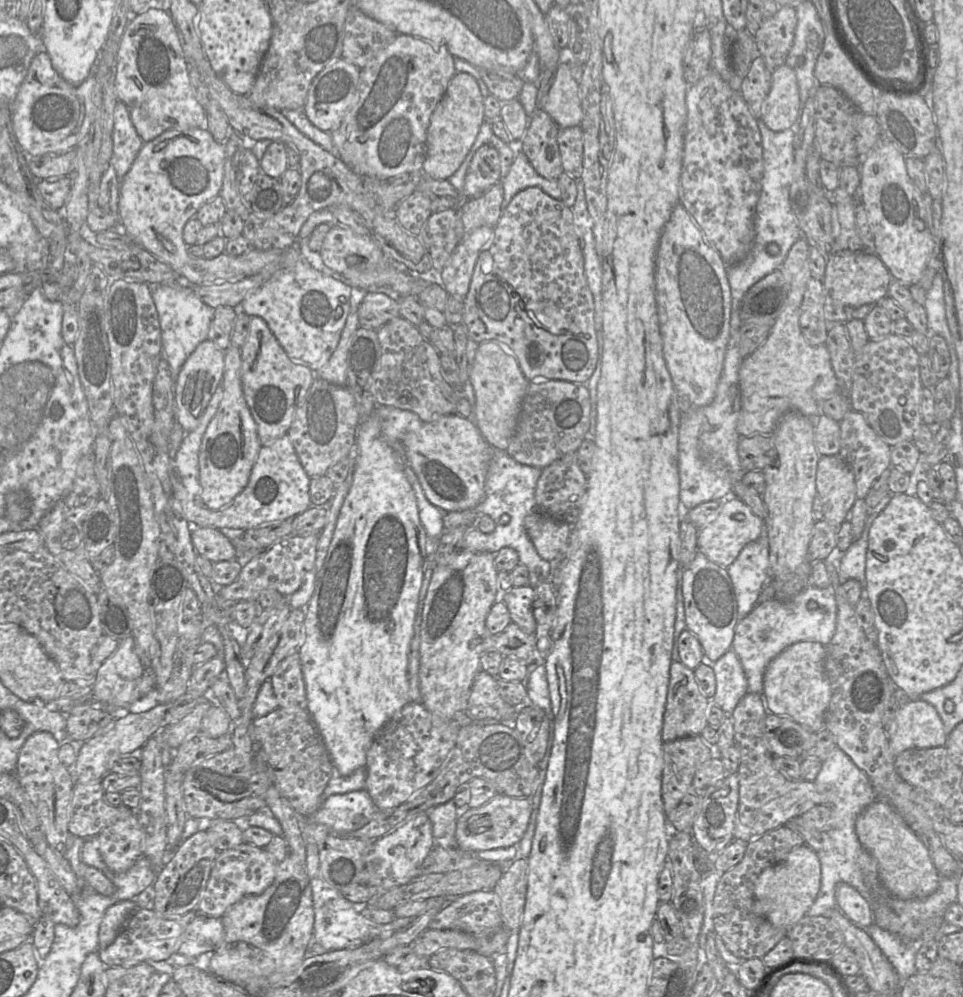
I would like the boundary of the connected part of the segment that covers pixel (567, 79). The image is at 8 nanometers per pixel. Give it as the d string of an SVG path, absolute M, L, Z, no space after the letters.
M560 62L554 72L553 82L545 97L543 110L559 129L580 126L583 112L579 85L571 75L570 65Z

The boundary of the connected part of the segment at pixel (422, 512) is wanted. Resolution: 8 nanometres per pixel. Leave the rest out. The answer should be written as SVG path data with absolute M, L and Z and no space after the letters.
M409 462L404 472L414 491L419 510L419 519L426 535L430 538L439 538L444 530L442 522L443 512L428 501L418 477Z

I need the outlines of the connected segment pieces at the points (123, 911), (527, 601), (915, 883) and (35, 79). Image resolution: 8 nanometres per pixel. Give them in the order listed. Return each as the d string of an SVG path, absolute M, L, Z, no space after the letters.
M134 900L119 901L105 911L99 927L99 948L105 949L125 926L129 916L136 910Z
M531 586L512 587L500 594L501 600L507 607L512 623L515 623L526 634L534 634L537 623L533 615L534 588Z
M876 800L857 817L855 830L862 847L876 861L879 878L884 888L902 900L921 899L933 894L940 883L928 849L887 802Z
M38 52L12 104L13 132L22 151L29 157L61 154L83 143L96 112L93 91L97 83L94 73L79 85L68 83L53 68L48 53Z

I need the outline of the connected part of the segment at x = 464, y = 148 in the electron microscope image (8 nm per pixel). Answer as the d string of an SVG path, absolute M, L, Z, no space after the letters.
M464 72L455 73L430 117L422 174L436 180L444 180L458 169L484 121L483 99L477 82L471 75Z

